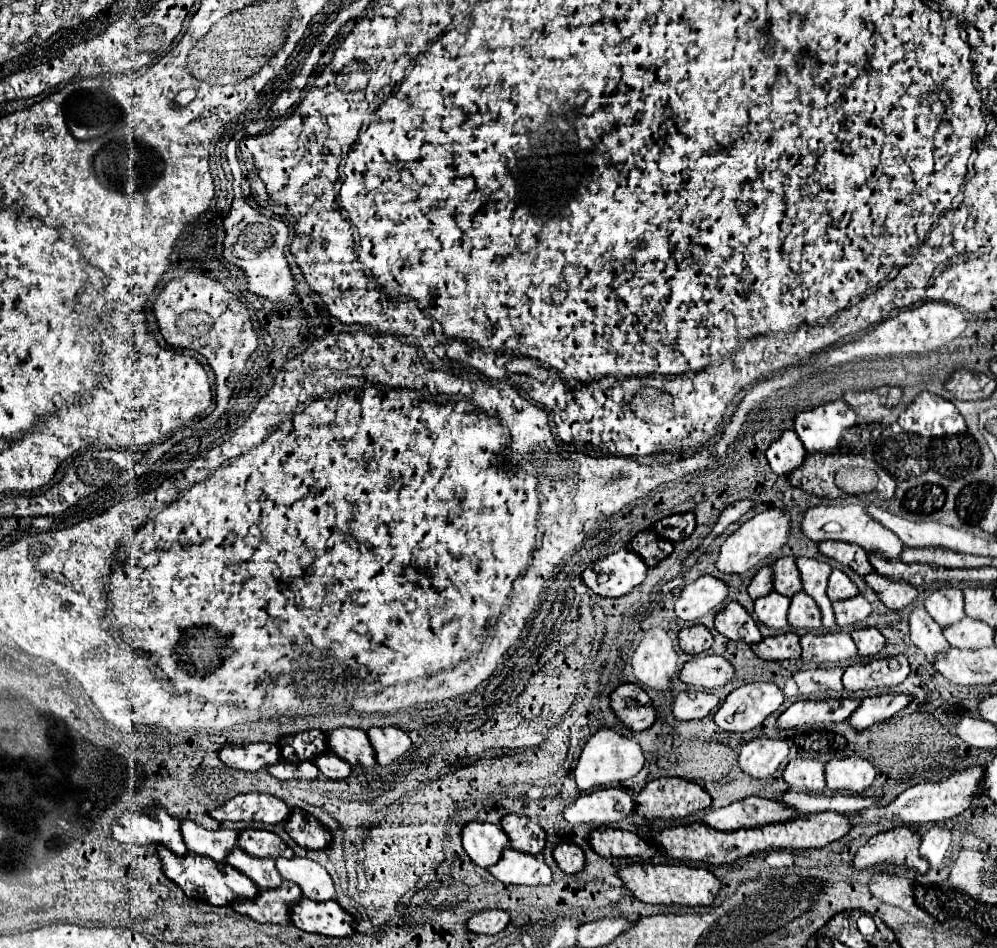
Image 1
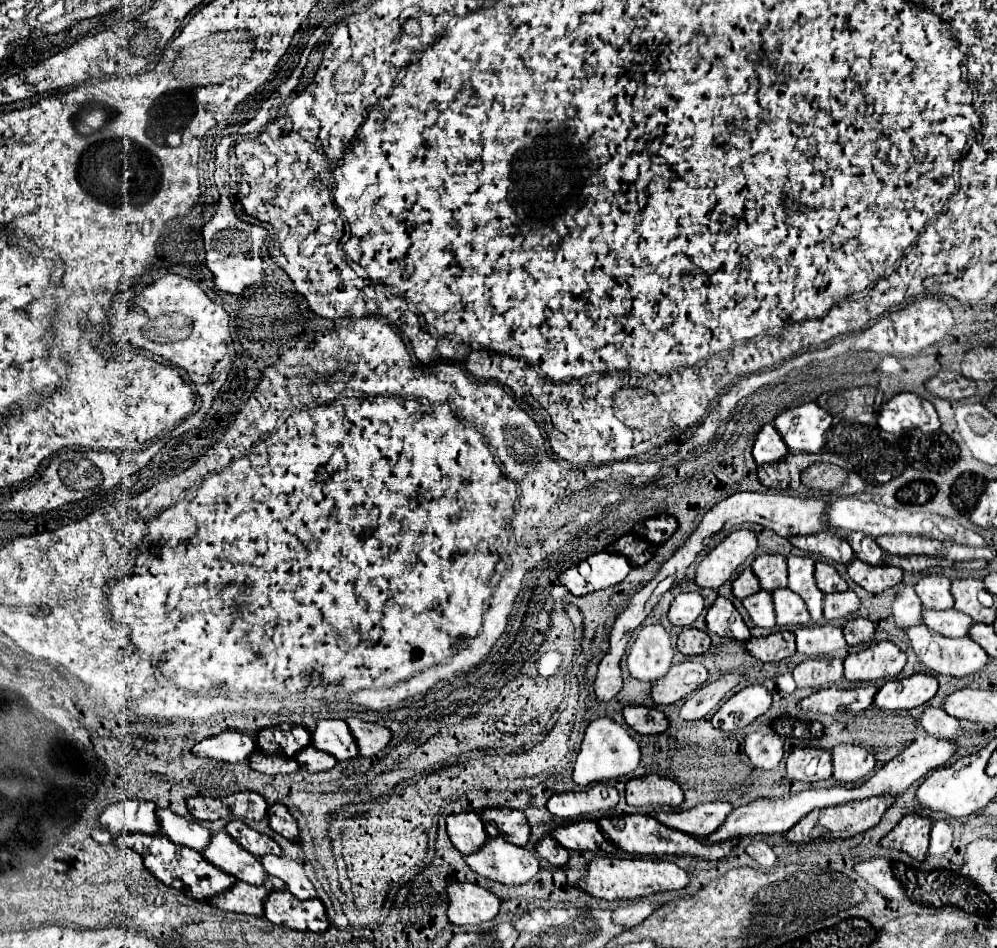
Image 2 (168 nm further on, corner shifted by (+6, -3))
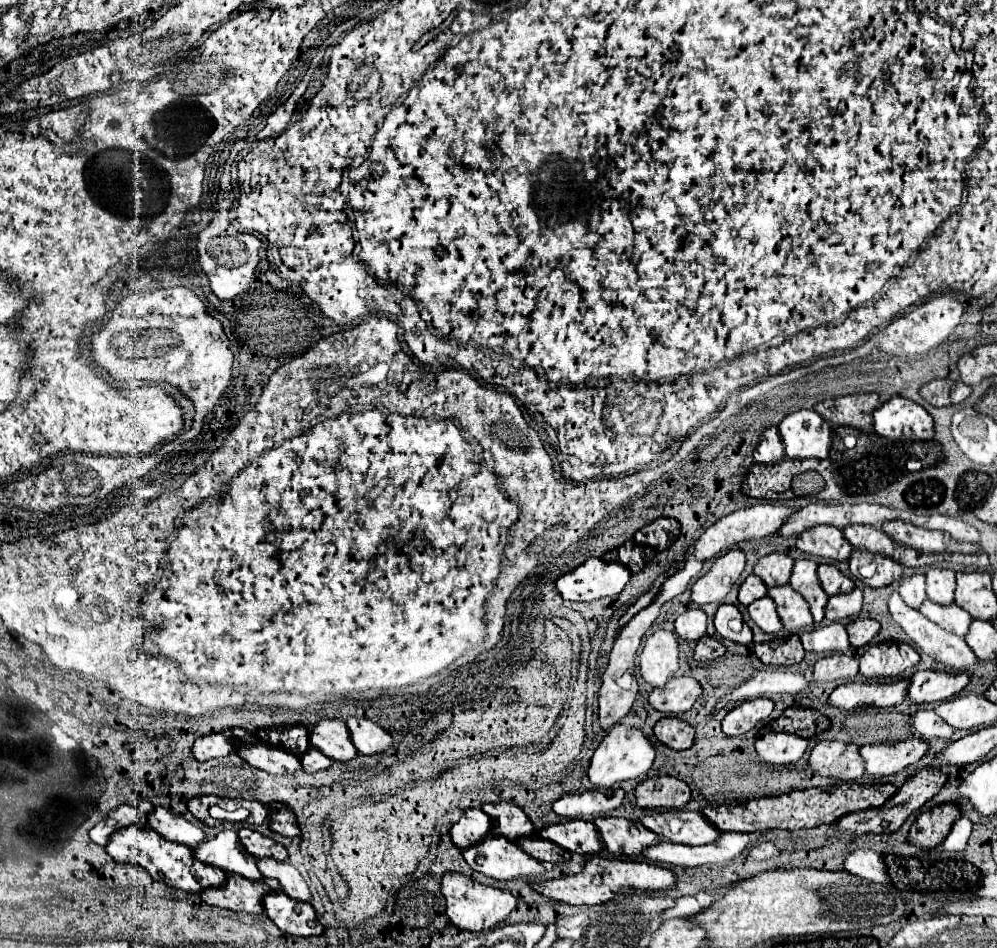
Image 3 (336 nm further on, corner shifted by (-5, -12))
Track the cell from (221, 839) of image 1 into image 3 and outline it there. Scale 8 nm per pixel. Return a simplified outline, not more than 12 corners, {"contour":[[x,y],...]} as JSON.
{"contour":[[165,808],[149,814],[149,826],[165,840],[195,848],[205,834]]}

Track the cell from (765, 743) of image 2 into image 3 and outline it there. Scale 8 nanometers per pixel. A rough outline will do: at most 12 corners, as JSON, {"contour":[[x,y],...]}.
{"contour":[[767,732],[755,748],[763,762],[791,766],[807,744],[795,734]]}

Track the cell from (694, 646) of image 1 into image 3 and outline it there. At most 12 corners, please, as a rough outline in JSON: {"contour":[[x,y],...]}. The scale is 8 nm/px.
{"contour":[[703,636],[695,648],[695,660],[711,662],[725,654],[725,646]]}

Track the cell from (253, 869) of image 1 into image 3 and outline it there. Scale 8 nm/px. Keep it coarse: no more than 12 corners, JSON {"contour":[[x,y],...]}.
{"contour":[[233,830],[205,840],[193,854],[203,864],[255,882],[257,858]]}

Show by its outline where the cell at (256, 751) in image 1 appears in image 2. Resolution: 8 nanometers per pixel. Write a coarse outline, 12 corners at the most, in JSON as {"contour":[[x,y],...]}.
{"contour":[[236,729],[202,739],[198,757],[240,763],[256,751],[256,741]]}

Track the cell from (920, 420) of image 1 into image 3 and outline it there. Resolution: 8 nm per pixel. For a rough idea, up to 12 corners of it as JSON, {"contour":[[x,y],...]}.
{"contour":[[893,396],[875,414],[891,440],[933,440],[933,416]]}

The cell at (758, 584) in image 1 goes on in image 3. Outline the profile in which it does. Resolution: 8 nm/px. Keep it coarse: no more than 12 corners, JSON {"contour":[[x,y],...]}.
{"contour":[[749,574],[739,588],[739,602],[749,606],[767,596],[767,586]]}

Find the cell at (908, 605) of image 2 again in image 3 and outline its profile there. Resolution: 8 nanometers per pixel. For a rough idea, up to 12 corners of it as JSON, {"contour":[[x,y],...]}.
{"contour":[[915,574],[899,588],[903,602],[915,610],[927,598],[925,576]]}

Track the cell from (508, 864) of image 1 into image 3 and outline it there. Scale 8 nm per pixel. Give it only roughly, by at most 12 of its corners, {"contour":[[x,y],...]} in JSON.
{"contour":[[503,836],[463,850],[495,880],[537,878],[545,866]]}

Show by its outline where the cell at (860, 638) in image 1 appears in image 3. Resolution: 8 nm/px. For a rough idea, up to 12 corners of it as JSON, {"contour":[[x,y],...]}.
{"contour":[[855,620],[847,624],[849,642],[867,646],[881,630],[877,620]]}

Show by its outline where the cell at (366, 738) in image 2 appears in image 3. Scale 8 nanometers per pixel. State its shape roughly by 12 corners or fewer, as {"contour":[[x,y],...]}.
{"contour":[[347,718],[359,754],[381,754],[391,734],[367,718]]}

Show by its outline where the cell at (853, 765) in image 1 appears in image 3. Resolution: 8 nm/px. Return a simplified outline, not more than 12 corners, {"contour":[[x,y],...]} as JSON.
{"contour":[[923,738],[891,746],[867,744],[867,776],[891,776],[919,762]]}

